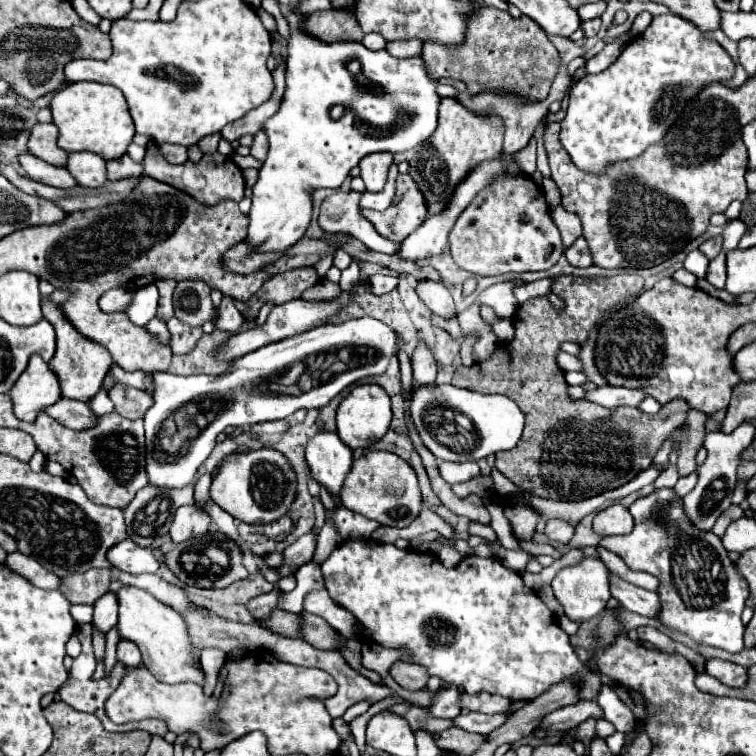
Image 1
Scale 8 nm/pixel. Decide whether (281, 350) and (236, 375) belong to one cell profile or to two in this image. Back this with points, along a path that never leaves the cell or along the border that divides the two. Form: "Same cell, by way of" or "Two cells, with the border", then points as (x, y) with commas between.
Same cell, by way of (244, 375)

